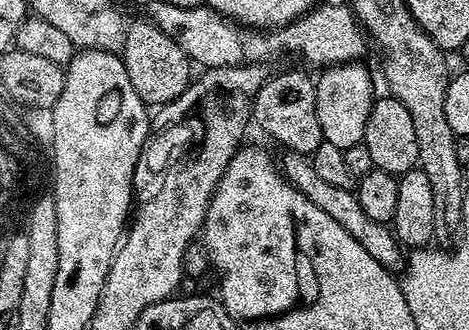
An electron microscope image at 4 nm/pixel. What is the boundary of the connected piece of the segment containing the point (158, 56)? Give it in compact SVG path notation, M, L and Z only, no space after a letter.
M141 17L128 24L125 29L125 49L123 52L127 77L131 77L131 85L135 85L135 93L147 105L160 105L175 101L189 88L191 60L179 49L179 45L163 29Z

